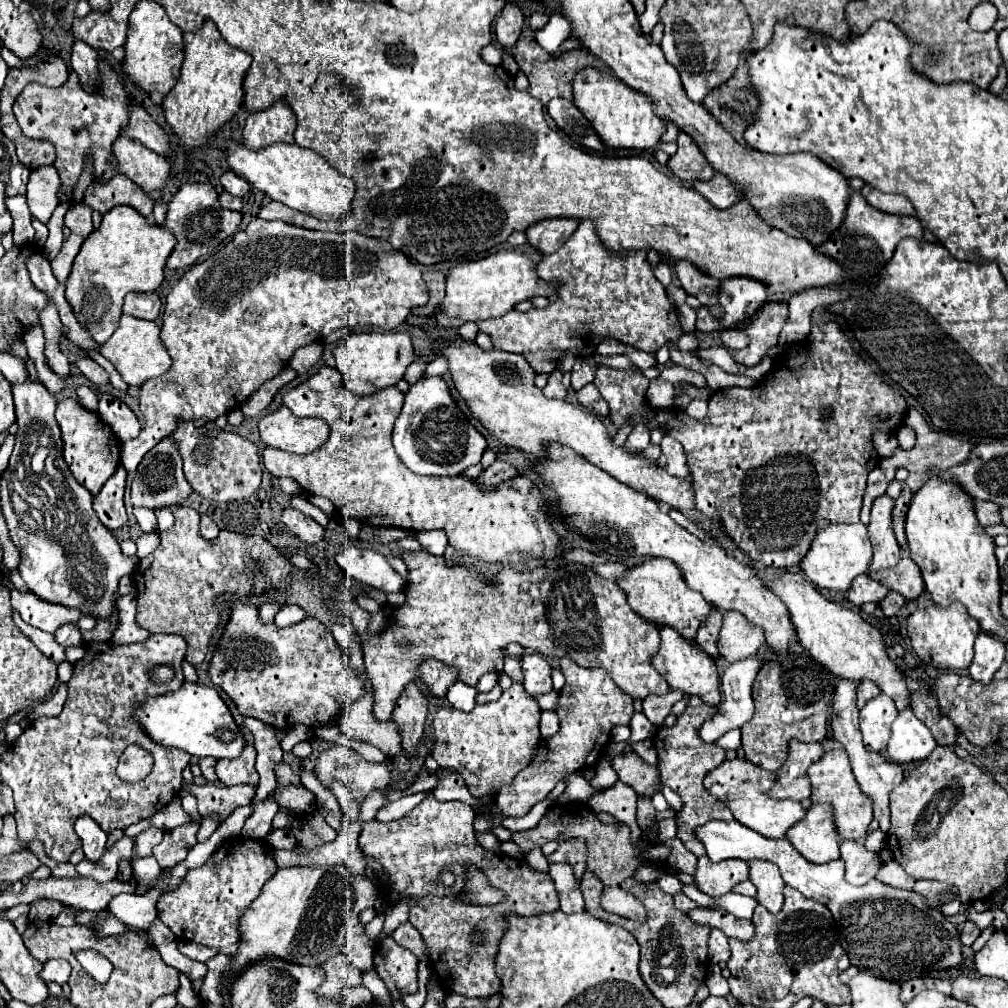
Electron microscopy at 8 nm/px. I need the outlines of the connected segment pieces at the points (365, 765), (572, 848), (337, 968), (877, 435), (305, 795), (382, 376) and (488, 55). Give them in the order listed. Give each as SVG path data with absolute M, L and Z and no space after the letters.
M339 744L327 748L315 760L315 776L325 788L331 788L335 780L343 782L359 804L369 792L385 790L391 782L387 764L371 764L353 748Z
M569 840L569 842L559 844L559 848L547 860L573 866L573 872L575 872L577 882L579 882L583 872L585 872L585 852L587 850L585 850L585 844L581 840Z
M341 954L333 956L333 960L327 960L319 968L325 972L321 988L317 988L319 996L337 998L343 986L361 986L361 970L349 964Z
M873 432L873 446L879 450L879 456L881 458L889 458L899 444L897 444L895 434L889 434L889 432Z
M287 786L277 788L273 798L277 804L293 814L311 814L315 810L315 796L303 786Z
M371 332L371 334L349 334L335 350L335 366L341 372L343 386L349 392L355 392L355 396L369 396L373 392L379 392L387 386L395 386L407 366L415 360L411 338L405 332Z
M489 44L489 46L485 46L485 48L481 50L481 58L483 58L487 64L499 66L499 64L501 64L501 58L503 58L503 52L501 52L499 46Z

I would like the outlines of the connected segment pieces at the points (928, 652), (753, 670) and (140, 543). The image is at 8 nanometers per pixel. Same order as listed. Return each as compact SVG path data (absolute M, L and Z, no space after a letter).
M955 602L949 608L929 606L919 608L907 618L907 636L911 646L921 662L937 670L965 670L973 660L973 642L979 634L979 624L973 620L967 610Z
M751 656L747 660L741 660L741 662L735 662L731 664L725 674L721 676L721 690L723 694L723 702L717 710L717 714L709 720L705 720L705 724L699 728L699 736L701 740L707 744L713 744L715 740L719 740L725 732L729 730L735 730L735 728L741 728L741 724L749 722L751 716L753 716L753 698L751 698L751 686L753 686L753 680L759 672L759 666L761 666L761 658L759 656Z
M153 532L153 534L143 534L135 544L137 544L137 558L141 560L141 558L145 558L145 556L149 556L149 552L153 552L157 546L155 544L159 544L157 542L159 540L159 536L157 536L157 532Z

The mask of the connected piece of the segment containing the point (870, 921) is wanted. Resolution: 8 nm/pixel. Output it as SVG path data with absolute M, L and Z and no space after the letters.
M709 822L695 830L697 840L705 846L711 862L727 858L739 860L767 860L779 866L783 882L803 896L825 904L839 928L839 942L849 954L849 960L861 972L875 978L905 982L909 978L923 976L931 970L947 970L963 964L961 940L957 928L943 918L937 910L929 910L923 898L915 892L891 888L879 880L871 880L865 886L845 884L845 864L833 860L829 864L813 864L805 860L787 838L771 840L755 830L731 822Z

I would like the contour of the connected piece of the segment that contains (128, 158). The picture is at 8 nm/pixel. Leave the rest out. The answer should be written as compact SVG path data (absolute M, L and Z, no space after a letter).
M119 136L113 142L113 156L117 170L133 180L145 194L165 186L169 178L169 164L163 156L141 146L137 140Z

